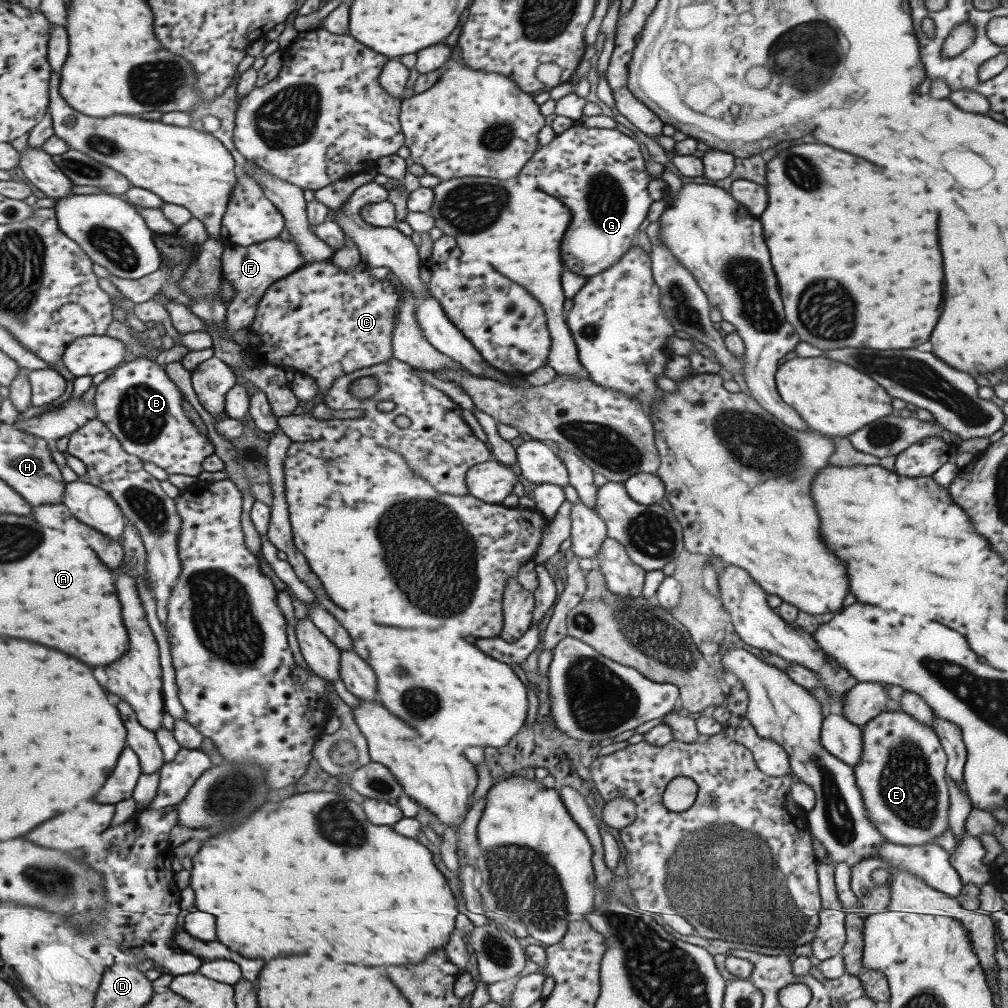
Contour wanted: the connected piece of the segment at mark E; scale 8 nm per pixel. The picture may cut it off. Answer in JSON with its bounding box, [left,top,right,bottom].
[851,706,950,846]

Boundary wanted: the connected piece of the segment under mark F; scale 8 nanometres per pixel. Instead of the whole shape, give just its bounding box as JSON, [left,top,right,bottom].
[221,237,303,340]

